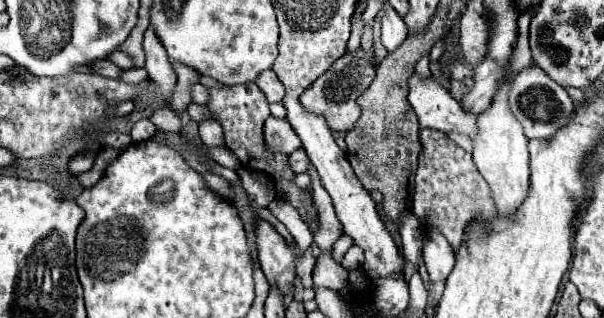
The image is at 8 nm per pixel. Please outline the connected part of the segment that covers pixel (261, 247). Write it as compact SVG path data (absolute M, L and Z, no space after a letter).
M258 219L254 233L258 261L268 283L276 285L284 295L292 293L292 281L296 277L292 249L288 249L284 237L268 221Z

